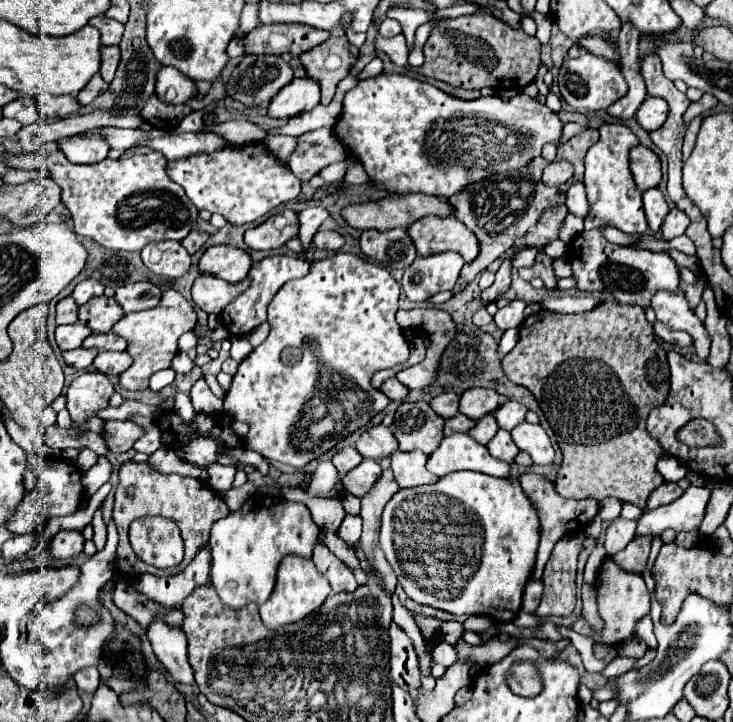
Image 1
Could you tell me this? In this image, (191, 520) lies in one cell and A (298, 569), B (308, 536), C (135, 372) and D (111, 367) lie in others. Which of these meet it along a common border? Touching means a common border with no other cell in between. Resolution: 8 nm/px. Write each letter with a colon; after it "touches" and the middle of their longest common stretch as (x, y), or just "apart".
A: apart
B: touches (212, 525)
C: apart
D: apart

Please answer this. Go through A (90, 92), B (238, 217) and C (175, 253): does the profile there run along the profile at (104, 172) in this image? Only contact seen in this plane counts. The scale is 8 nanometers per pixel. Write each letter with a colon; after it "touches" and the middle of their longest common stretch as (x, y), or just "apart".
A: apart
B: touches (181, 187)
C: touches (158, 241)

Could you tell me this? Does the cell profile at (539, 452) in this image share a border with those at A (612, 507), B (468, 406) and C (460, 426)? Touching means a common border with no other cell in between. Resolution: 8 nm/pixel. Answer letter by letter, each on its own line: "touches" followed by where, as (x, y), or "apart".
A: apart
B: apart
C: apart

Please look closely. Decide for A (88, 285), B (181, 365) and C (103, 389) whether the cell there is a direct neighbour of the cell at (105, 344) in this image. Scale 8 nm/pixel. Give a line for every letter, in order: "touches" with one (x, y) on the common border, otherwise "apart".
A: apart
B: apart
C: apart

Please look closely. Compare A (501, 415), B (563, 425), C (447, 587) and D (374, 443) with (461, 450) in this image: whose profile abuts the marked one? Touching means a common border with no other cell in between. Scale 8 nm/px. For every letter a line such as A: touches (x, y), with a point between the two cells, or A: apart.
A: apart
B: apart
C: touches (475, 471)
D: apart

